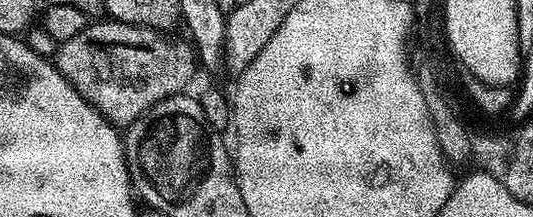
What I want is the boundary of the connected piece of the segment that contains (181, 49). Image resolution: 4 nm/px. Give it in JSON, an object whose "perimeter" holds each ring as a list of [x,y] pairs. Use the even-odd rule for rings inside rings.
{"perimeter":[[[103,18],[100,24],[88,23],[81,34],[62,41],[55,52],[53,63],[82,96],[101,113],[106,120],[116,126],[126,126],[142,118],[154,104],[165,98],[178,96],[195,76],[197,57],[195,49],[186,39],[170,40],[170,35],[153,28],[143,28],[139,24],[122,24],[120,20]]]}

